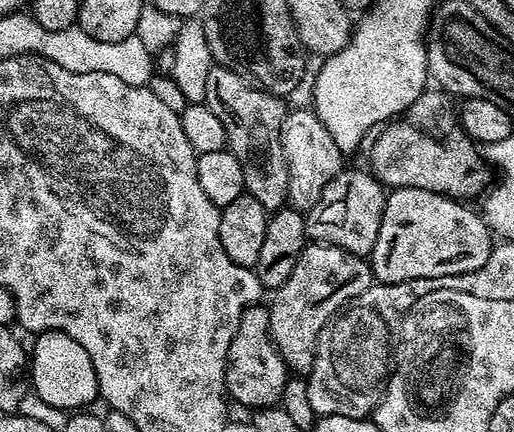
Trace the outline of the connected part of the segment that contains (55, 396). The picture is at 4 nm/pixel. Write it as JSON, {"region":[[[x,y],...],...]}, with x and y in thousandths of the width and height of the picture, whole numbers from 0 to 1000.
{"region":[[[84,764],[74,773],[70,806],[54,824],[54,875],[64,910],[74,912],[78,926],[101,935],[101,944],[150,954],[173,942],[173,931],[189,933],[195,921],[179,824],[171,824],[140,778],[115,764]]]}

